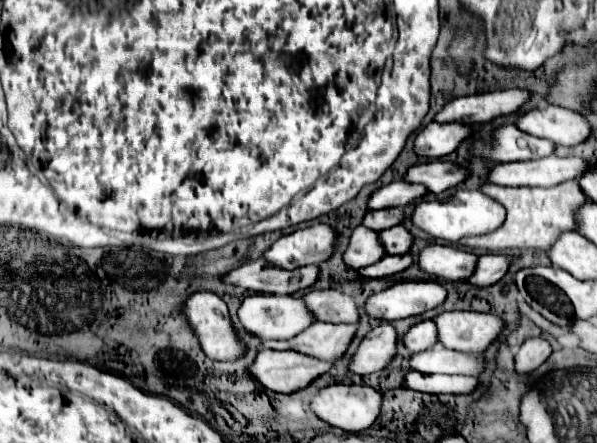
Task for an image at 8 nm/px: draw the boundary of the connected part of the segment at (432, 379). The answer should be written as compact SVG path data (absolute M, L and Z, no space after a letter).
M409 372L405 378L407 388L429 394L473 394L479 388L479 384L479 378L471 376L439 376Z

